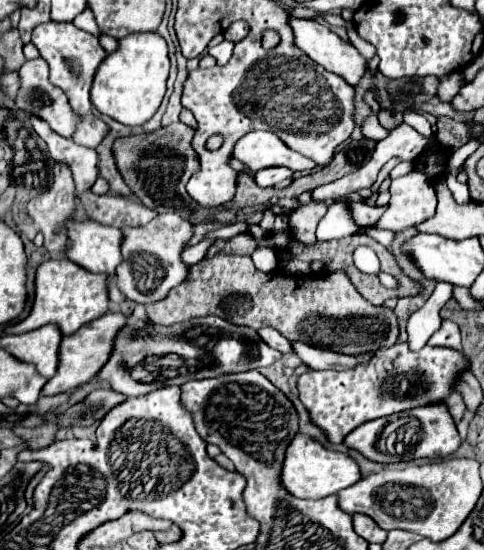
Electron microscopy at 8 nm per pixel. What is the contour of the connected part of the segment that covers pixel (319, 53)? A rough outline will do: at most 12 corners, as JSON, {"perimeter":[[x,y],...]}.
{"perimeter":[[291,18],[295,44],[357,86],[367,60],[315,20]]}

